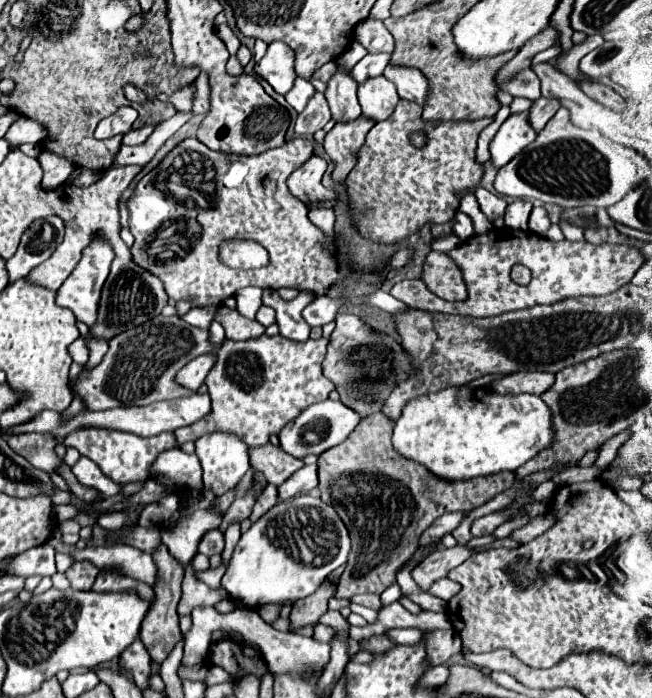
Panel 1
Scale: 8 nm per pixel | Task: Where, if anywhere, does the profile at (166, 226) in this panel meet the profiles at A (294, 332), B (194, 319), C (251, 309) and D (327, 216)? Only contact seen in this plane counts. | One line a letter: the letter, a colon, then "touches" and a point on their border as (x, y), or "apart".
A: touches (309, 292)
B: touches (206, 305)
C: touches (248, 286)
D: touches (318, 226)

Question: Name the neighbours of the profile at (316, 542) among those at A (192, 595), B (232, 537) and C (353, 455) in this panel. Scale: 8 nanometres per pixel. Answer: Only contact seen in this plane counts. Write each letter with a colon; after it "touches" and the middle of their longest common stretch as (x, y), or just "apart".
A: touches (226, 591)
B: touches (233, 551)
C: touches (341, 520)

